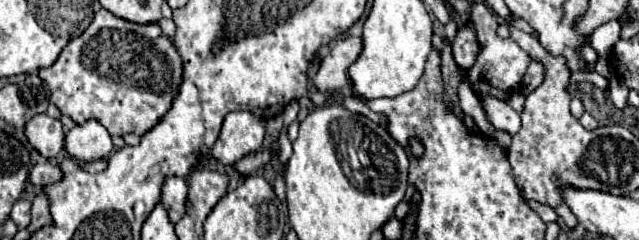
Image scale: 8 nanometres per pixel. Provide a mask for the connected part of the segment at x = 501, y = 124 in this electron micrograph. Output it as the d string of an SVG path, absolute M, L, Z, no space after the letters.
M487 96L487 100L479 100L481 108L487 116L487 122L495 128L495 130L503 130L511 136L515 136L519 132L519 114L509 106L507 100L491 100L491 96Z

